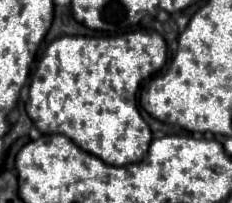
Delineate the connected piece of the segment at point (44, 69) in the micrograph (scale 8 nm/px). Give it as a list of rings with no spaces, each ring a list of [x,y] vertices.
[[[137,30],[111,38],[57,38],[47,46],[33,74],[27,114],[41,134],[63,134],[109,166],[137,164],[153,140],[137,110],[137,90],[143,80],[160,72],[167,60],[167,44],[155,30]]]

